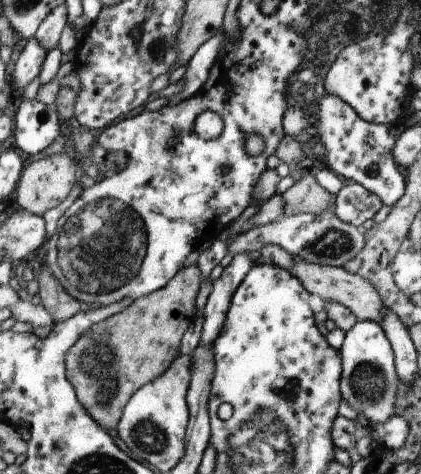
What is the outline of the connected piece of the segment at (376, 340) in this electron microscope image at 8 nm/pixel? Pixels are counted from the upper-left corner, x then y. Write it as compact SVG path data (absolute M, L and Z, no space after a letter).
M359 321L347 334L342 346L339 348L343 359L342 397L358 413L363 412L365 418L373 424L387 422L397 414L397 400L404 389L399 386L394 348L386 335L382 324L378 321Z

